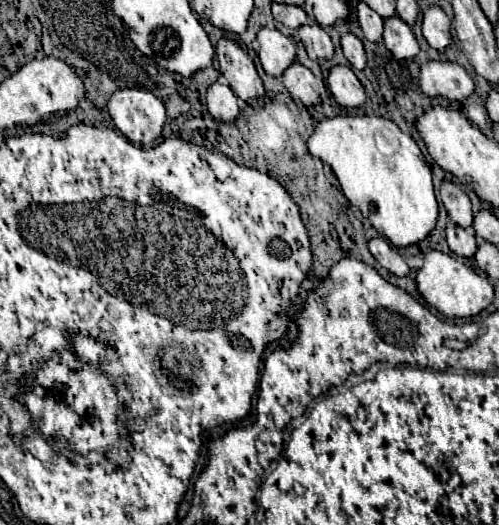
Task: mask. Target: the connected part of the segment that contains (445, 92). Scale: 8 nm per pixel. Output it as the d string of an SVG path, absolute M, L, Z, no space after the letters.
M427 61L425 65L421 65L419 83L425 95L441 95L449 101L463 101L475 89L469 73L459 63L451 61Z

